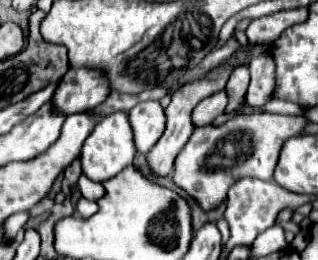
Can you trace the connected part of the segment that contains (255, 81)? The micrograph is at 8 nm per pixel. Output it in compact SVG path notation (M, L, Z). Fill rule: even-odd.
M270 54L258 56L250 62L250 86L246 94L246 102L254 110L262 110L268 104L272 88L274 88L274 60Z

